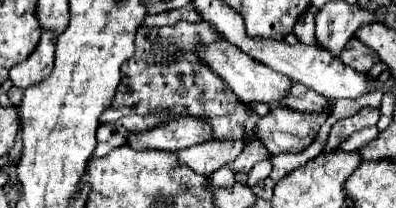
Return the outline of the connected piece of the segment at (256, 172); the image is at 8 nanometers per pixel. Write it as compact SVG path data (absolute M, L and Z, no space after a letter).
M263 160L263 162L259 162L257 166L253 166L253 170L249 172L249 186L253 186L255 182L267 178L269 172L271 172L271 162L269 162L269 160Z

